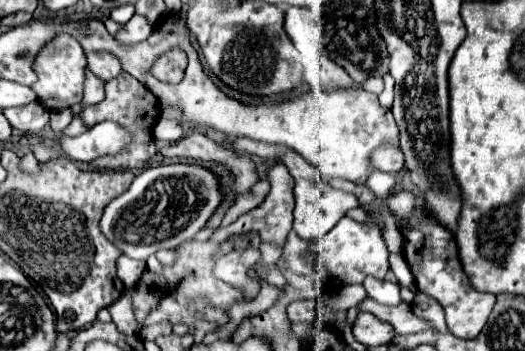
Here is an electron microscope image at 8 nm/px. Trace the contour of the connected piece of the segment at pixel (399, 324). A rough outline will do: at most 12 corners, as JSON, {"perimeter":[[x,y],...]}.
{"perimeter":[[363,299],[359,311],[391,323],[395,333],[419,333],[429,321],[413,315],[411,305],[387,307]]}

